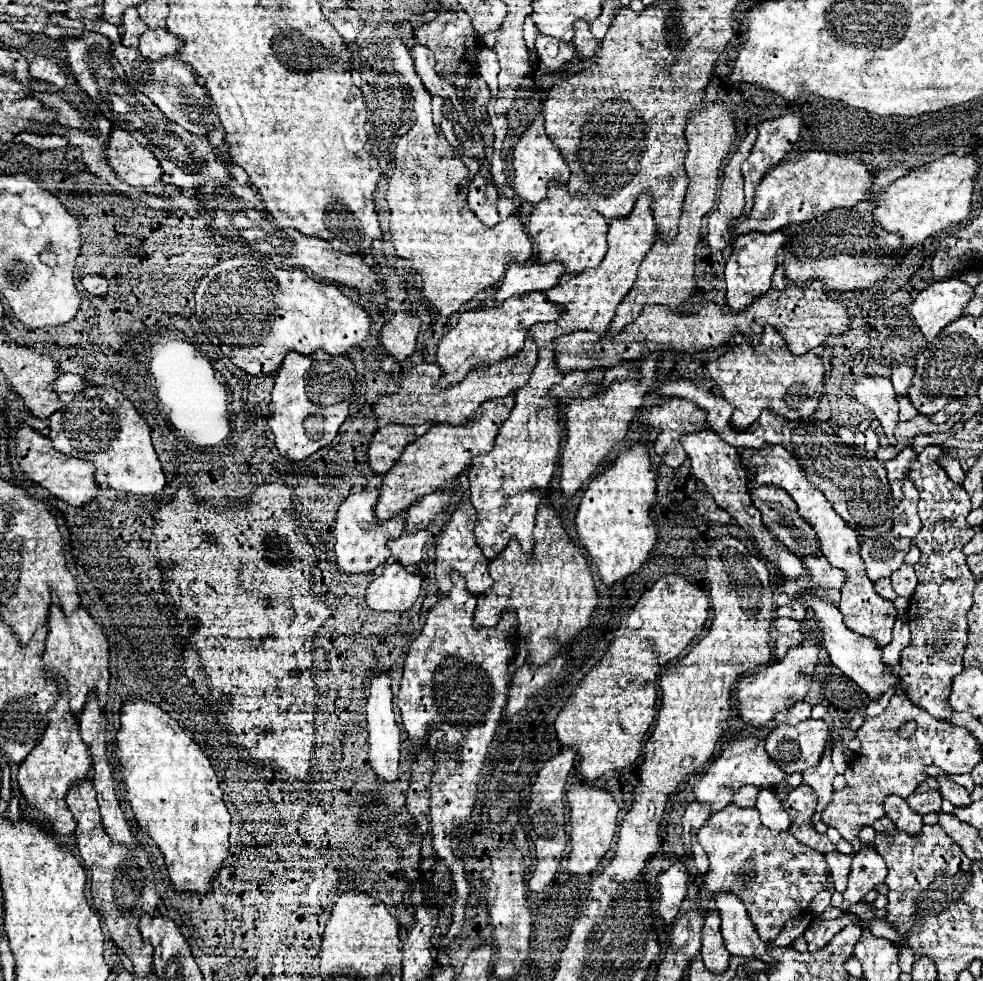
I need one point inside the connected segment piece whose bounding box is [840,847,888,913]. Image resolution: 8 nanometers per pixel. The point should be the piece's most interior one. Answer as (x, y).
(868, 869)

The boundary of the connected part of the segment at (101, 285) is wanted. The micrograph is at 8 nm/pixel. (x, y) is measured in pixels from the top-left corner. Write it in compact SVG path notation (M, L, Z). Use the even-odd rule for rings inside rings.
M86 275L86 277L82 279L82 287L84 287L88 293L96 295L96 297L106 295L106 291L108 291L108 283L106 283L106 279L100 277L100 275L92 275L92 277Z

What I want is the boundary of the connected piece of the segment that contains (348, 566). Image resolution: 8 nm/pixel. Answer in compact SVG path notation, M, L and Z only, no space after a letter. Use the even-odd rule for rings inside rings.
M358 491L358 493L352 493L338 509L336 529L334 529L334 535L336 535L334 553L336 553L336 565L342 573L356 575L356 573L376 571L390 557L388 541L400 537L400 533L404 531L404 517L402 515L396 515L382 525L376 523L376 519L374 519L376 497L378 497L378 491Z

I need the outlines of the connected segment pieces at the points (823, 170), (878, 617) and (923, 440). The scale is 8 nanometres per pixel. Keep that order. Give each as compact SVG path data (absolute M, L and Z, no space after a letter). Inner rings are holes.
M812 151L812 157L796 155L796 161L782 161L768 173L768 177L764 177L764 181L756 189L752 215L740 217L736 221L732 237L750 231L774 233L788 225L810 221L832 209L854 207L860 201L870 201L872 177L874 173L860 159L848 159L844 155L830 155L820 151Z
M766 445L764 449L744 449L742 453L742 465L750 471L752 467L758 467L758 485L776 485L780 489L784 489L796 503L800 517L812 525L812 529L816 531L816 539L818 539L818 549L822 551L822 555L828 559L828 563L836 569L842 569L846 575L846 581L840 589L842 597L838 603L838 609L844 615L844 623L848 629L852 629L858 635L864 637L872 637L878 641L878 645L886 647L892 641L892 627L896 621L896 607L892 601L882 599L876 591L872 581L866 577L866 569L864 569L864 561L860 557L860 543L858 543L858 533L854 529L850 529L848 525L844 525L844 519L834 511L834 507L830 505L830 501L824 497L824 493L812 485L806 477L806 473L800 469L800 465L796 463L796 459L784 451L780 445Z
M936 433L936 435L916 435L912 445L914 445L914 451L920 453L928 445L942 445L942 435L940 433Z

